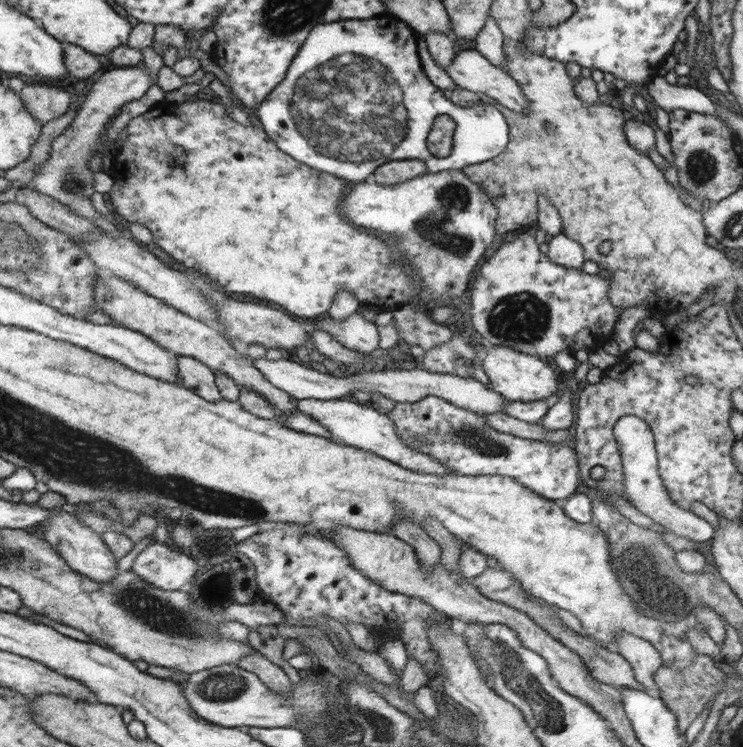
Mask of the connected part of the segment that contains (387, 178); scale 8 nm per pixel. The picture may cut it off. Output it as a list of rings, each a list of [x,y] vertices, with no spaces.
[[[386,160],[376,168],[376,172],[372,174],[371,181],[381,183],[382,186],[390,186],[420,177],[426,172],[428,172],[428,167],[421,160]]]

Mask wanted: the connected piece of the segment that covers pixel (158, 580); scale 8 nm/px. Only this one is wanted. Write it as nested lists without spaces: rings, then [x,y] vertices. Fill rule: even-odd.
[[[154,542],[139,554],[132,571],[162,590],[185,590],[200,572],[200,564],[188,554]]]

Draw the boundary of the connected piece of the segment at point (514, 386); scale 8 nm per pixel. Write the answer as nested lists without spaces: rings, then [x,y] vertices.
[[[492,345],[486,350],[483,362],[485,373],[488,375],[492,389],[499,392],[506,401],[532,402],[548,398],[556,392],[556,374],[546,362],[536,356],[528,356],[523,352],[505,347]]]

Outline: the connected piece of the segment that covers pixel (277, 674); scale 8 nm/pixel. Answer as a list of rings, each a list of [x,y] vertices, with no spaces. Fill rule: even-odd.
[[[258,651],[242,658],[241,662],[238,663],[238,667],[254,672],[278,694],[283,694],[283,692],[289,692],[289,690],[293,689],[293,684],[285,672]]]

